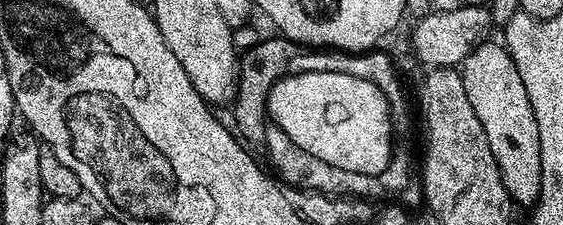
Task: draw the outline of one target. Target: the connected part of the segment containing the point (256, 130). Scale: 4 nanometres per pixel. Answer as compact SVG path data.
M281 34L267 35L258 45L241 53L238 62L238 92L234 95L232 109L238 123L236 135L251 153L259 154L266 148L266 124L268 125L268 103L270 91L276 81L282 79L289 69L292 58L300 55L299 45Z

